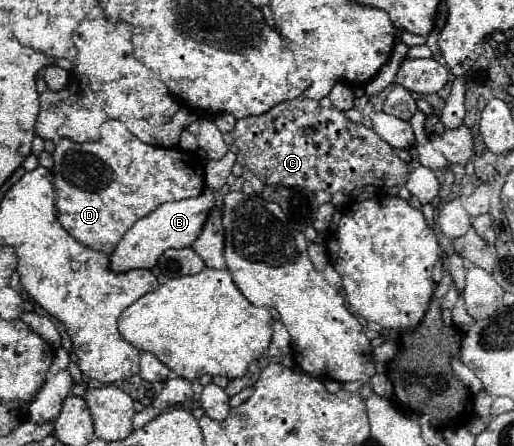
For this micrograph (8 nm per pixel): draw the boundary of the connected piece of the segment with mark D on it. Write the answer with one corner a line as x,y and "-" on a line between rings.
106,120
100,128
100,138
92,142
72,142
70,138
62,138
54,150
54,186
56,186
56,208
60,226
70,232
78,242
112,254
118,240
126,234
126,230
140,218
158,208
168,200
194,198
204,192
204,162
196,152
152,146
138,140
128,132
122,120

